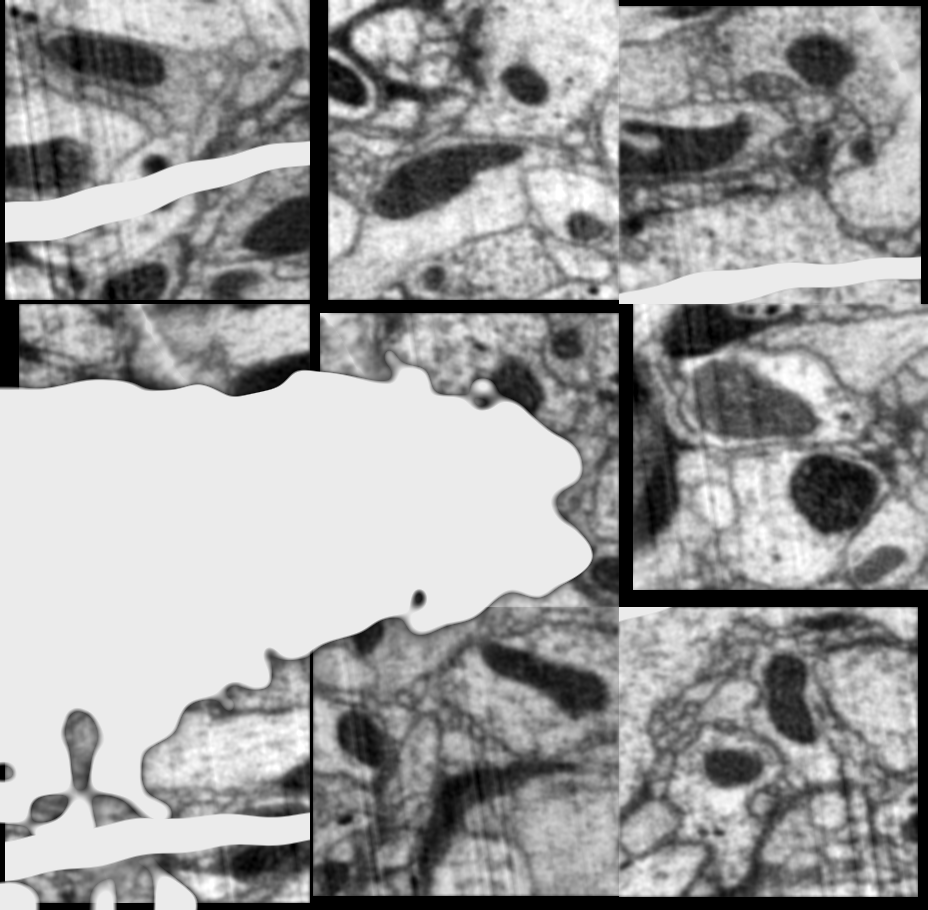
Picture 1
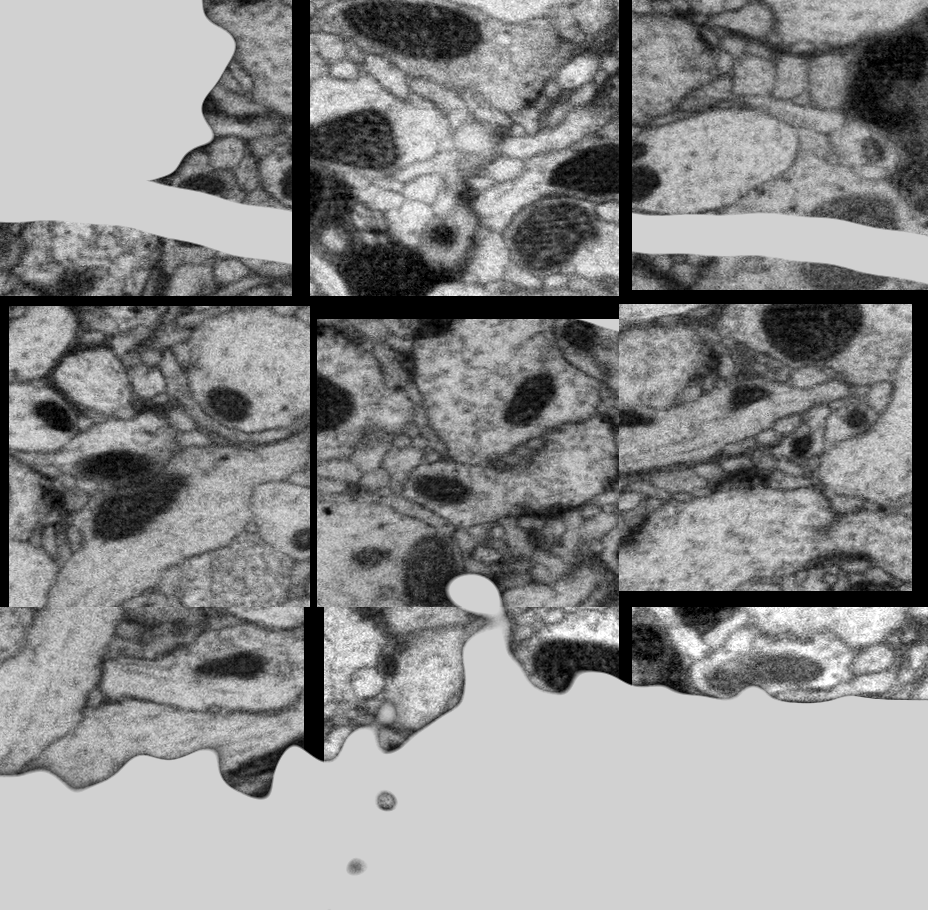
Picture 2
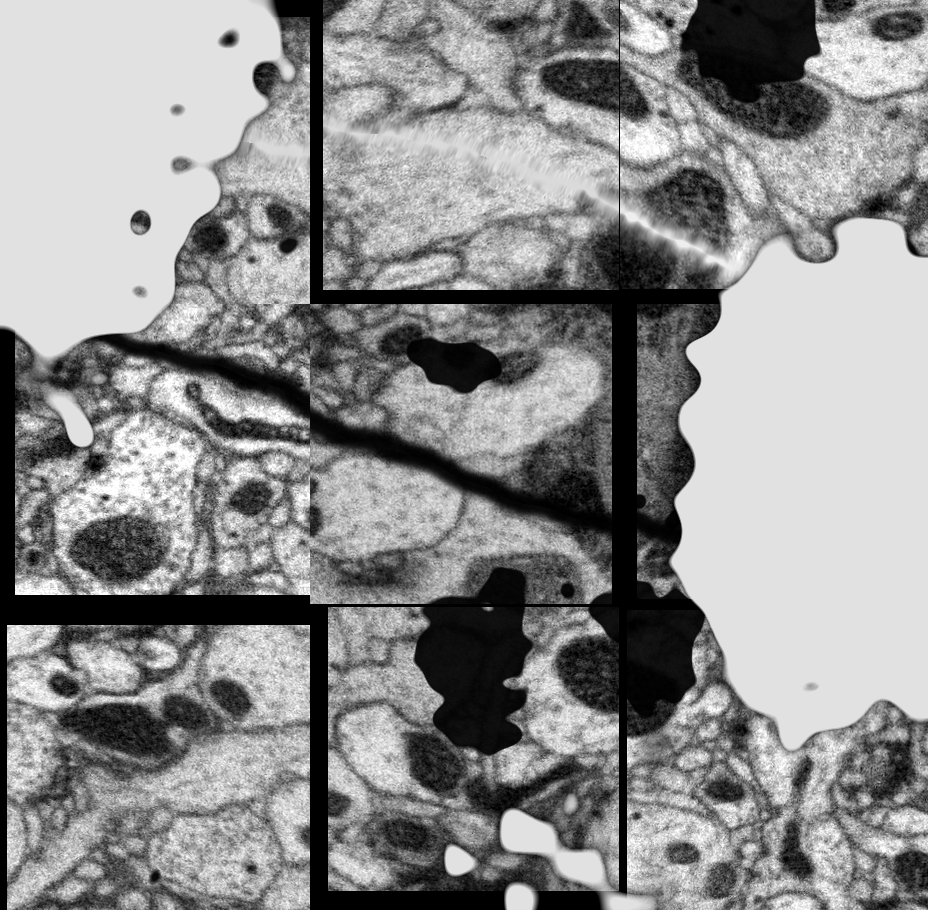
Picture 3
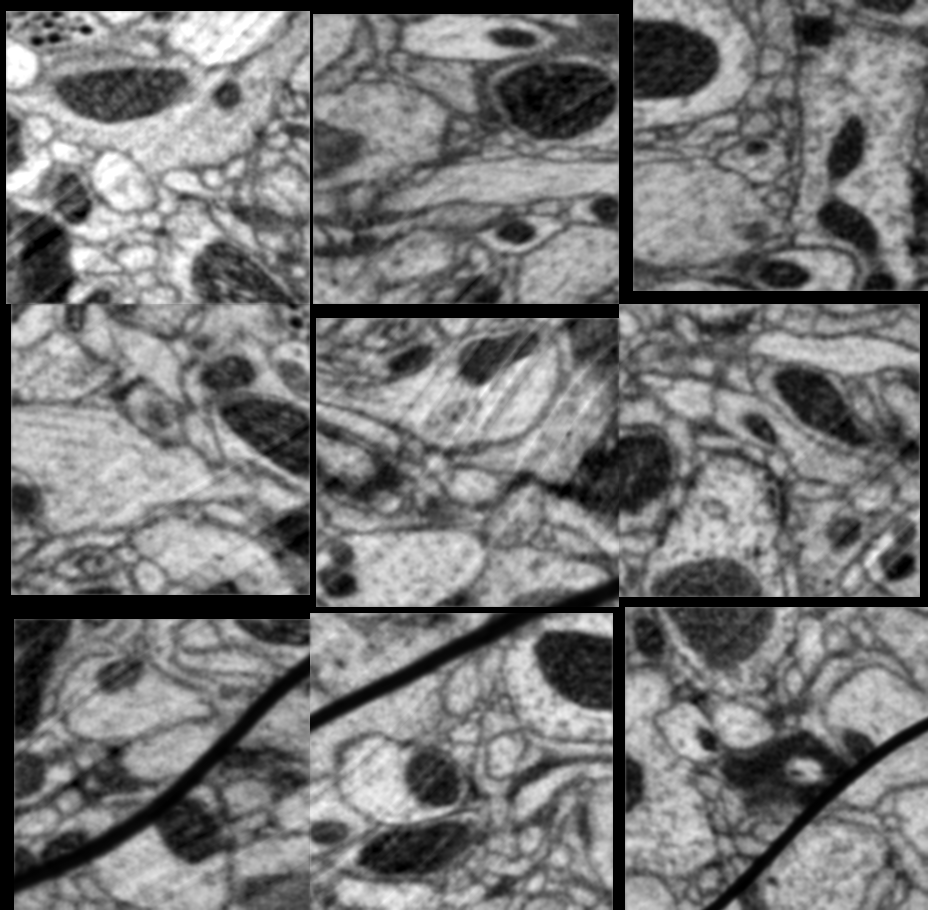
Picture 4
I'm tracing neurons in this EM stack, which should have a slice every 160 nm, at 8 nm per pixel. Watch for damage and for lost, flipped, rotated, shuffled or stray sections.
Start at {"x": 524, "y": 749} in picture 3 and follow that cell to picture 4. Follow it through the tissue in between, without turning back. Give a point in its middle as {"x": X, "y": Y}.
{"x": 505, "y": 751}

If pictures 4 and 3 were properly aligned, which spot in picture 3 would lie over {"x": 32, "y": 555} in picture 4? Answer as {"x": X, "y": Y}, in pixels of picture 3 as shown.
{"x": 316, "y": 317}

